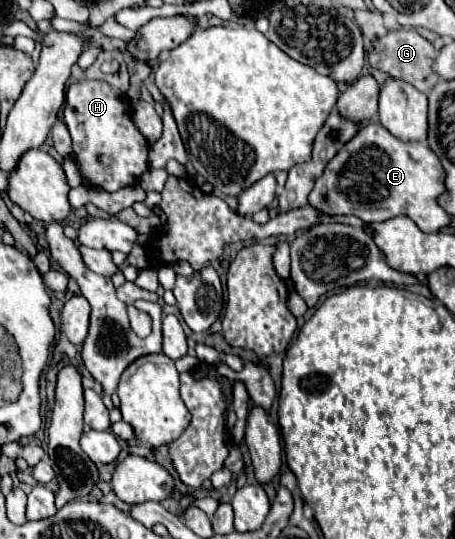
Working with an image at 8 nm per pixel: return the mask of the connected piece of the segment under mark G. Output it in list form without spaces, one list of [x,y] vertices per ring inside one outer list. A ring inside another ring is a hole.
[[[415,29],[389,31],[381,39],[375,39],[371,43],[371,47],[367,49],[367,59],[369,59],[371,67],[389,73],[395,79],[407,81],[407,83],[411,83],[413,87],[417,87],[423,93],[429,93],[439,83],[439,77],[431,69],[435,55],[437,55],[437,51],[433,49],[433,45],[427,39],[423,39]]]

